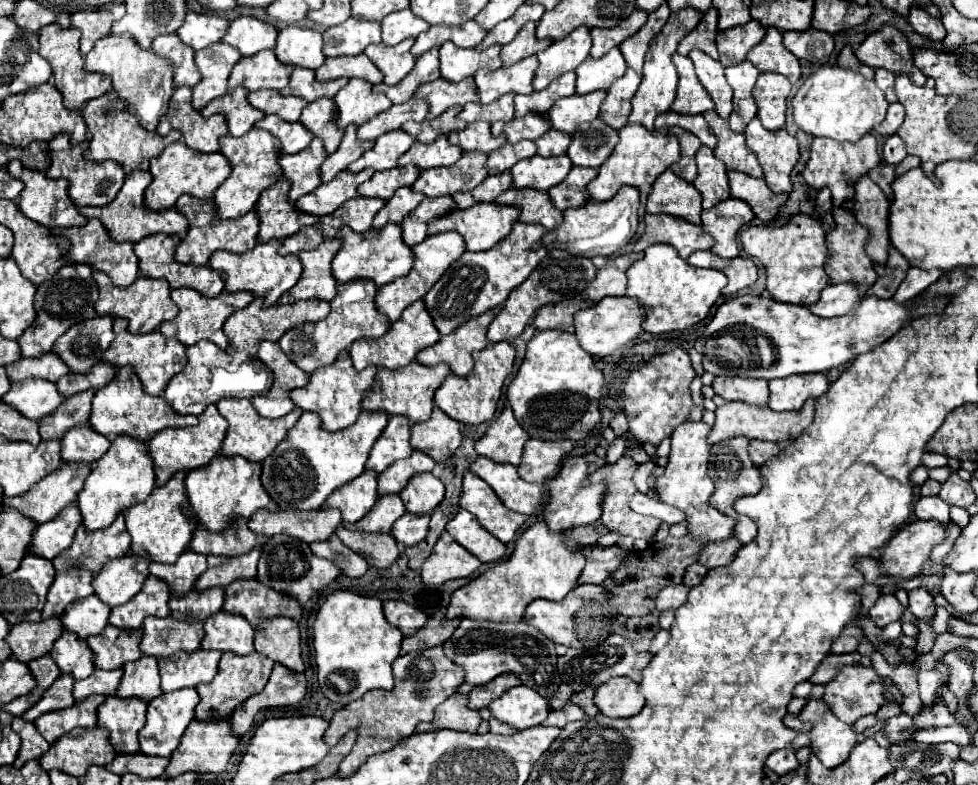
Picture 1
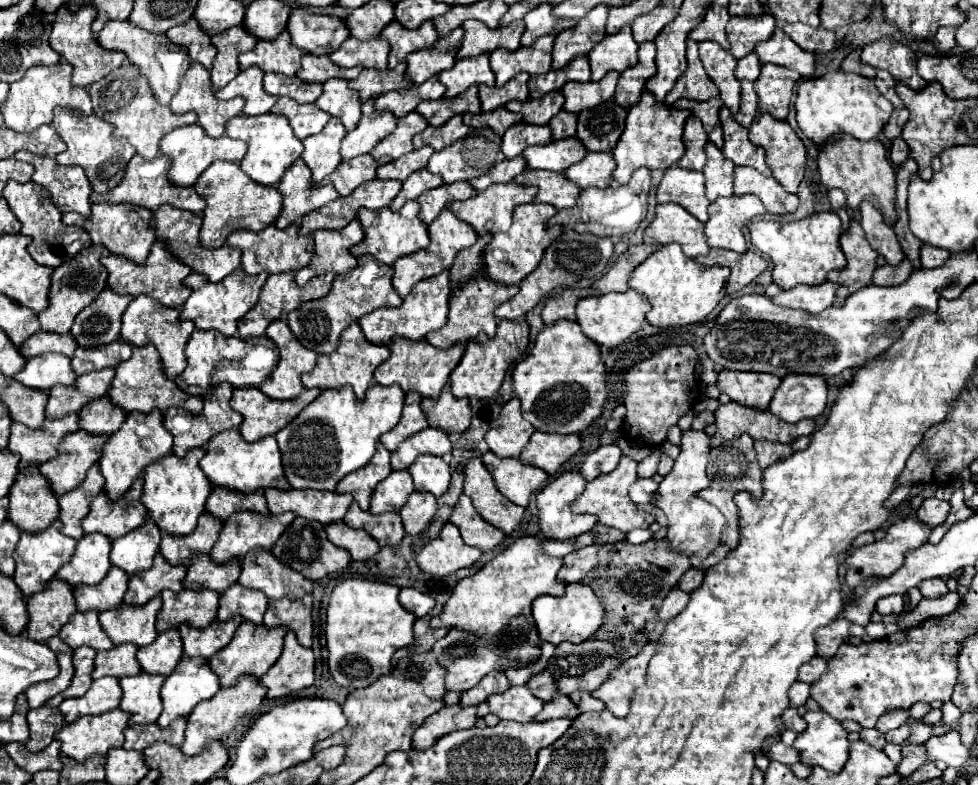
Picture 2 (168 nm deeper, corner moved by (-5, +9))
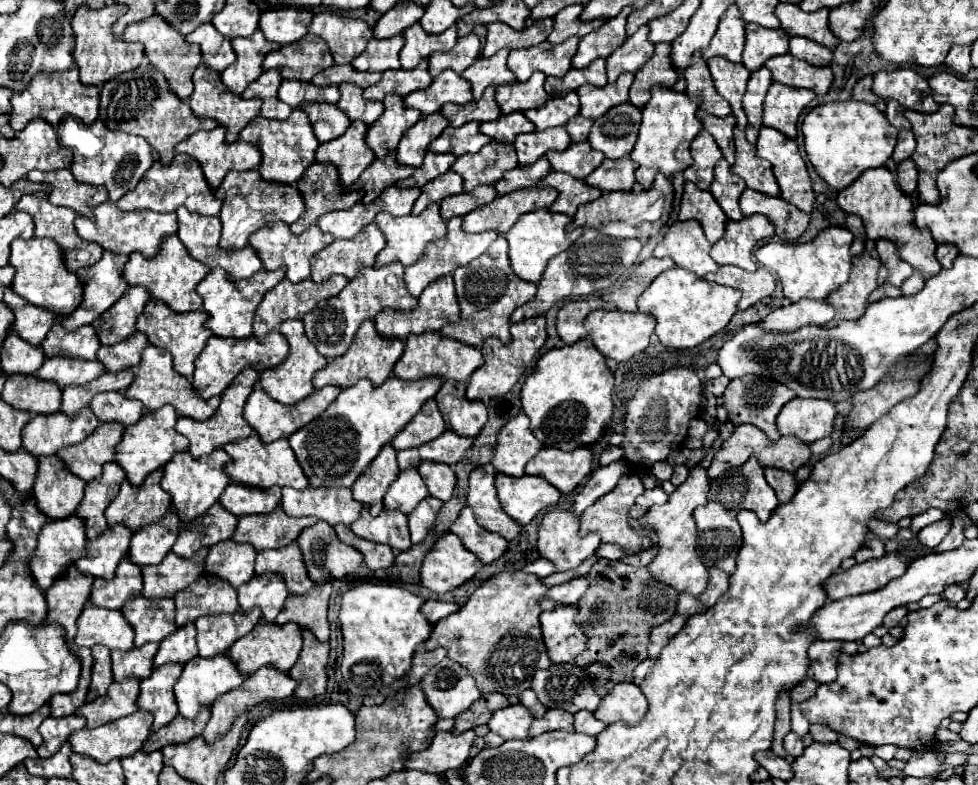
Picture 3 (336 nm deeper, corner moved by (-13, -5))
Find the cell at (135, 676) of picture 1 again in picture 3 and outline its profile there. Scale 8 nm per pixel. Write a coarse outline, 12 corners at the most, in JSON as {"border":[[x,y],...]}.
{"border":[[194,624],[160,642],[154,668],[190,662],[198,654]]}

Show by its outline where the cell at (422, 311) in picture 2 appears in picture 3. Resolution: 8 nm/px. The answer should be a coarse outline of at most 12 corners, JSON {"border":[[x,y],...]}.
{"border":[[452,276],[420,294],[416,308],[382,310],[376,332],[402,340],[460,322]]}

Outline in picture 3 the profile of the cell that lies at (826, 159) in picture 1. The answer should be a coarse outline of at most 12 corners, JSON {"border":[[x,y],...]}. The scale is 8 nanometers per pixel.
{"border":[[864,170],[838,206],[862,218],[870,240],[900,244],[922,276],[942,268],[930,232],[892,172]]}

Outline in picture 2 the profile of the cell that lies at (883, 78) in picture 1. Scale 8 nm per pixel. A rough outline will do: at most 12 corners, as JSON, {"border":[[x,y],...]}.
{"border":[[878,70],[874,82],[884,98],[902,108],[896,96],[896,80],[890,72]]}

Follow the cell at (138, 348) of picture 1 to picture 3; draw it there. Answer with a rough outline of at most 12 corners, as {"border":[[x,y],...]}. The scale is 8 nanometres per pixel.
{"border":[[150,300],[136,330],[158,346],[170,334],[174,370],[188,380],[212,332],[206,312],[176,314]]}

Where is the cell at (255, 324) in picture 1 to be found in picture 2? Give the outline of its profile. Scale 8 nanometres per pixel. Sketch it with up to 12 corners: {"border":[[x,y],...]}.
{"border":[[292,272],[268,276],[238,336],[262,336],[272,320],[330,292],[334,272],[306,286]]}

